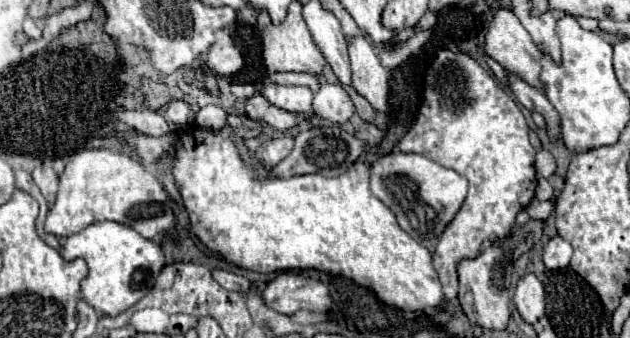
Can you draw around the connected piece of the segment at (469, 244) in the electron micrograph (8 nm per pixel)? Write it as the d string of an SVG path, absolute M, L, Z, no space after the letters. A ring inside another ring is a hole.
M438 51L436 61L424 77L424 103L420 107L418 119L412 125L412 129L400 139L398 149L404 153L418 153L424 155L444 167L450 167L458 173L462 173L468 183L470 191L468 197L454 217L454 221L446 227L442 233L436 251L434 251L434 269L440 277L442 291L446 299L456 299L458 295L458 263L464 259L474 259L480 255L480 247L486 239L498 239L504 237L516 215L530 203L536 189L536 169L534 169L534 147L528 141L528 122L523 115L520 106L512 101L512 97L498 87L494 77L484 71L474 59L468 55L462 55L460 51Z

